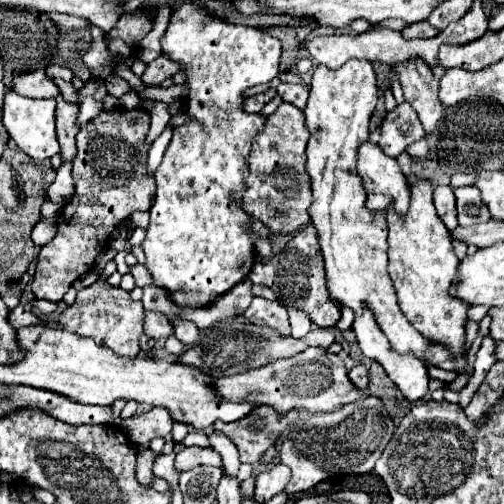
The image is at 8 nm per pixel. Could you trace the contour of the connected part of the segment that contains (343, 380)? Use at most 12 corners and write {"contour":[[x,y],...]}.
{"contour":[[322,348],[216,378],[228,398],[332,412],[370,396]]}

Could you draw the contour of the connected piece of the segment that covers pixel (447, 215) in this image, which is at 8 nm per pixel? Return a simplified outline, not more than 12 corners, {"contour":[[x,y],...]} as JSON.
{"contour":[[450,186],[434,190],[434,208],[448,230],[458,226]]}

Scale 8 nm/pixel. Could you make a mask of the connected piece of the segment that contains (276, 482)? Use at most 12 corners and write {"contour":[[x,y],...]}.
{"contour":[[276,464],[258,474],[256,502],[268,502],[284,490],[290,470]]}

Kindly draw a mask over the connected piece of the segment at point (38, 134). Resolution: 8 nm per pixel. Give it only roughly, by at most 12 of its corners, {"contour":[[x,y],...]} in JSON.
{"contour":[[4,96],[2,122],[32,160],[60,152],[56,102]]}

